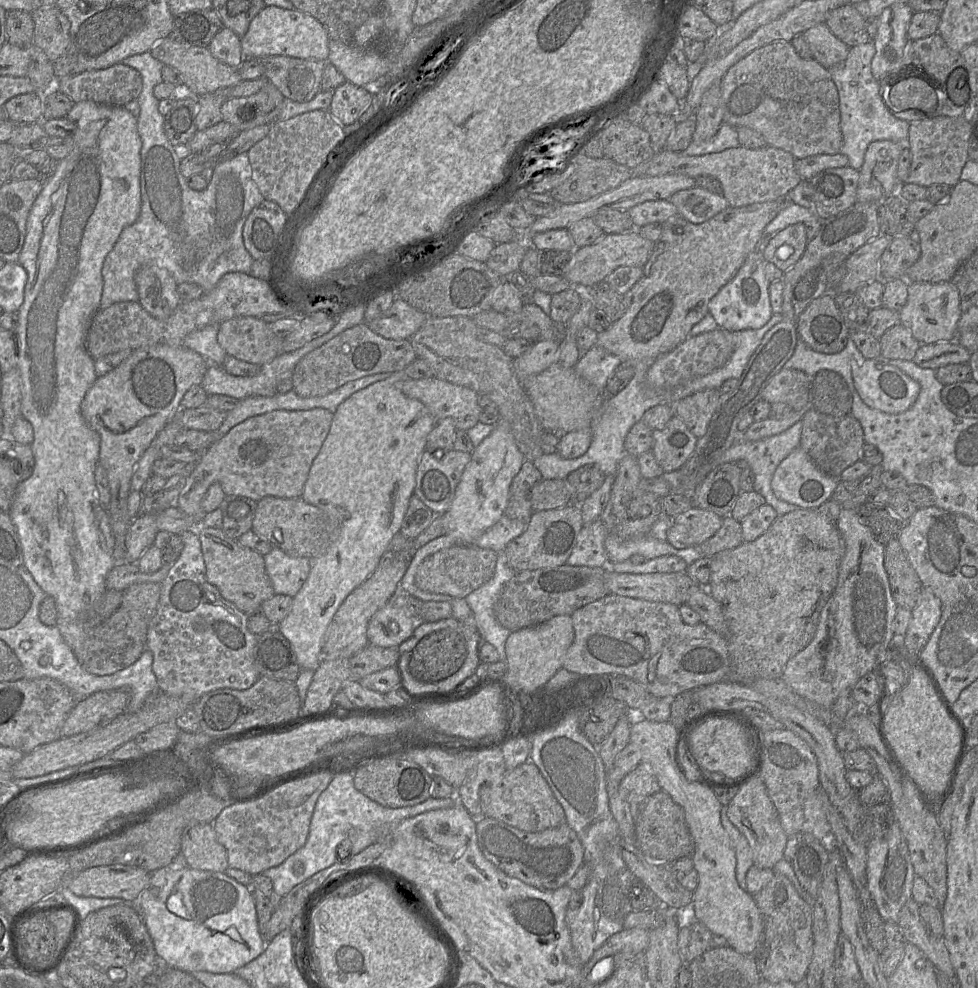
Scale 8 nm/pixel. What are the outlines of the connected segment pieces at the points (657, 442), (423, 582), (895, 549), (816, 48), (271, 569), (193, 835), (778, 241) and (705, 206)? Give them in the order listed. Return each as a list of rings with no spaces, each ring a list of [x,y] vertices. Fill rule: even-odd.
[[[673,415],[661,430],[653,430],[651,451],[664,472],[679,470],[693,454],[698,438]]]
[[[457,544],[428,556],[418,567],[415,584],[423,591],[465,598],[487,582],[494,573],[497,552],[475,545]]]
[[[897,539],[885,545],[884,566],[896,604],[898,607],[912,609],[923,586]]]
[[[825,23],[811,27],[802,36],[809,45],[812,58],[826,69],[842,63],[848,56],[850,47],[837,38]]]
[[[277,547],[264,556],[264,561],[275,594],[293,598],[310,572],[310,559],[291,556]]]
[[[193,823],[183,833],[180,852],[185,856],[187,866],[196,870],[223,872],[228,866],[227,851],[218,841],[212,823]]]
[[[803,223],[787,226],[779,231],[763,250],[766,261],[783,272],[789,270],[803,255],[808,239]]]
[[[696,186],[674,193],[669,198],[669,201],[673,205],[675,205],[679,215],[694,224],[706,222],[719,212],[729,207],[728,201],[722,195],[714,194],[706,189],[699,188]]]

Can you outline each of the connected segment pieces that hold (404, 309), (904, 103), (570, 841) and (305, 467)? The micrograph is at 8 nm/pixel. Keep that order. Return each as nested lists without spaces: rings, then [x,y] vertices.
[[[397,296],[391,307],[380,317],[367,323],[375,333],[392,340],[409,339],[428,319],[428,315]]]
[[[916,77],[903,79],[890,87],[889,100],[899,111],[918,109],[932,112],[936,109],[939,100],[937,86],[930,81],[928,83]]]
[[[473,817],[478,846],[484,857],[506,875],[541,890],[565,886],[584,863],[584,848],[568,825],[541,832],[524,832],[499,820]]]
[[[313,408],[274,410],[244,420],[199,454],[197,462],[188,471],[176,507],[201,525],[205,514],[201,503],[213,483],[219,483],[226,496],[244,496],[257,502],[266,496],[301,497],[309,470],[329,433],[332,419],[333,412]]]

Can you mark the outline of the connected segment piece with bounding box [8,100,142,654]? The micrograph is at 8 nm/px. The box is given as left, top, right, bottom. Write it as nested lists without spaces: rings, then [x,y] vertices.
[[[90,100],[81,101],[74,103],[66,117],[76,126],[72,134],[74,141],[73,149],[67,157],[56,163],[49,177],[43,178],[42,190],[35,199],[27,219],[24,243],[18,258],[18,262],[27,272],[27,282],[24,289],[24,301],[18,310],[19,322],[14,334],[17,343],[17,368],[22,379],[21,415],[33,427],[34,440],[30,446],[35,458],[35,466],[32,475],[19,483],[8,511],[22,545],[23,566],[31,573],[43,591],[55,600],[57,608],[56,627],[58,627],[63,639],[71,647],[73,653],[78,654],[87,634],[104,621],[101,618],[96,618],[95,606],[106,593],[106,577],[115,566],[113,558],[115,538],[110,525],[110,516],[108,511],[100,505],[98,489],[95,483],[95,468],[99,462],[100,435],[88,425],[81,413],[81,402],[87,390],[97,378],[94,359],[86,349],[86,337],[92,318],[100,309],[103,291],[101,270],[104,260],[114,247],[121,231],[133,224],[140,214],[140,150],[142,142],[137,129],[137,117],[125,109],[124,106],[107,106]]]

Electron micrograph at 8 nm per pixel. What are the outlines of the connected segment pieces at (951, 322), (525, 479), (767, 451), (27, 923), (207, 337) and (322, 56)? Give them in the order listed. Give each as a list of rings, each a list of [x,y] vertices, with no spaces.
[[[951,282],[909,283],[907,301],[898,311],[900,324],[908,329],[920,344],[948,342],[956,339],[962,297]]]
[[[525,460],[511,482],[508,502],[503,515],[528,522],[532,514],[530,491],[541,479],[542,475],[533,462]]]
[[[802,420],[795,422],[793,426],[784,432],[763,440],[746,441],[739,439],[722,456],[722,463],[736,462],[751,468],[754,473],[754,491],[760,493],[778,513],[779,516],[799,509],[797,505],[790,504],[776,497],[771,487],[771,481],[778,465],[798,446],[802,431]]]
[[[67,911],[36,913],[17,924],[18,954],[24,963],[35,971],[45,971],[59,961],[74,928],[74,921]]]
[[[219,324],[208,325],[185,336],[182,345],[201,354],[209,365],[221,366],[226,351],[217,340]]]
[[[266,5],[250,22],[246,34],[240,38],[245,58],[289,56],[328,61],[329,36],[323,25],[311,15],[297,9]]]

